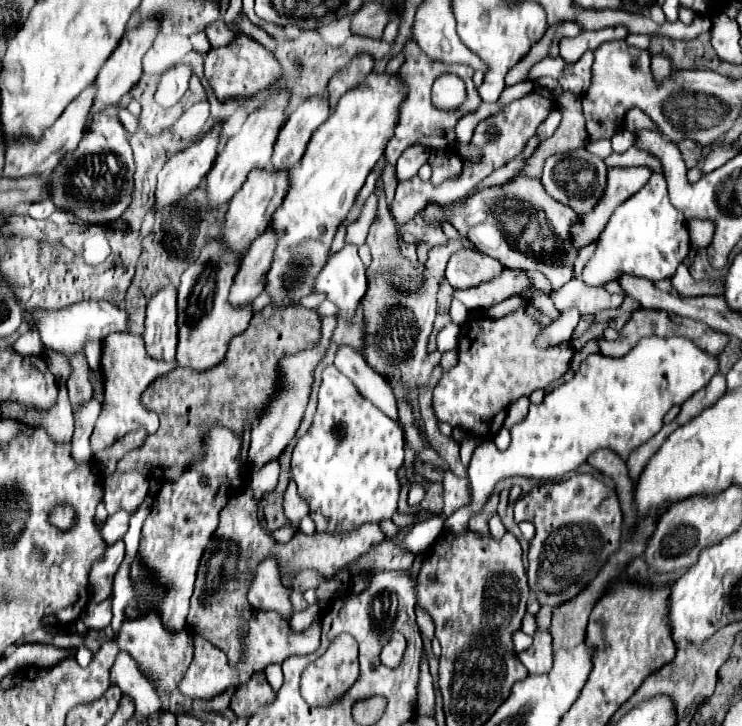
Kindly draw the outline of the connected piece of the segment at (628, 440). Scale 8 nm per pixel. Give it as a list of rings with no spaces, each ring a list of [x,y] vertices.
[[[647,337],[641,339],[625,357],[611,359],[603,357],[601,353],[589,355],[575,377],[569,383],[563,383],[561,387],[553,389],[545,395],[543,403],[531,405],[529,413],[523,423],[511,427],[511,445],[505,451],[497,451],[497,455],[487,455],[487,451],[481,451],[481,443],[475,447],[467,473],[469,483],[473,487],[473,499],[469,505],[453,513],[445,519],[445,529],[451,533],[465,533],[469,527],[471,515],[481,511],[481,507],[489,501],[489,495],[493,493],[493,487],[497,481],[513,475],[525,475],[533,479],[555,479],[576,471],[586,463],[589,455],[598,449],[611,449],[615,451],[623,461],[627,461],[629,453],[637,447],[641,447],[645,441],[649,441],[653,435],[659,433],[663,427],[663,417],[673,405],[683,405],[697,389],[703,389],[711,377],[719,371],[719,359],[715,355],[709,355],[701,351],[693,341],[685,337]]]

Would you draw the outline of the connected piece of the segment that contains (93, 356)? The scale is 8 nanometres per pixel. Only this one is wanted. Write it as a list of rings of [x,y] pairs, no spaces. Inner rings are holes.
[[[87,341],[85,343],[85,355],[87,355],[89,367],[97,371],[97,365],[99,365],[97,355],[101,355],[101,341]]]

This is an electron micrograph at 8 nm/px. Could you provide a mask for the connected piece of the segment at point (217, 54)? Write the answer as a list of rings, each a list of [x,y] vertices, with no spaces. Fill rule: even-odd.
[[[239,35],[229,45],[223,45],[219,49],[211,49],[205,57],[205,77],[209,85],[213,87],[217,99],[229,99],[229,97],[241,97],[241,95],[253,95],[261,89],[271,87],[279,79],[281,67],[275,61],[275,57],[257,41]]]

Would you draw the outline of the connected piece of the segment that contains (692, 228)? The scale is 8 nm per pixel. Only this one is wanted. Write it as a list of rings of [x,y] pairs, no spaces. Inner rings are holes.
[[[689,219],[687,229],[689,229],[689,241],[691,241],[693,251],[703,251],[713,239],[713,223],[711,221]]]

